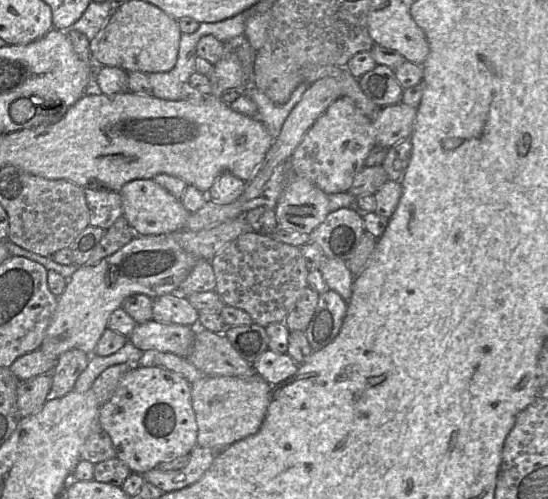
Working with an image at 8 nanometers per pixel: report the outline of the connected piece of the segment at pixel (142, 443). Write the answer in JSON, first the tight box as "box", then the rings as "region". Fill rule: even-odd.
{"box":[98,362,197,475],"region":[[[146,362],[119,380],[112,397],[100,407],[98,423],[109,434],[116,458],[123,461],[131,473],[142,475],[161,462],[189,454],[197,445],[191,383],[174,371]]]}

